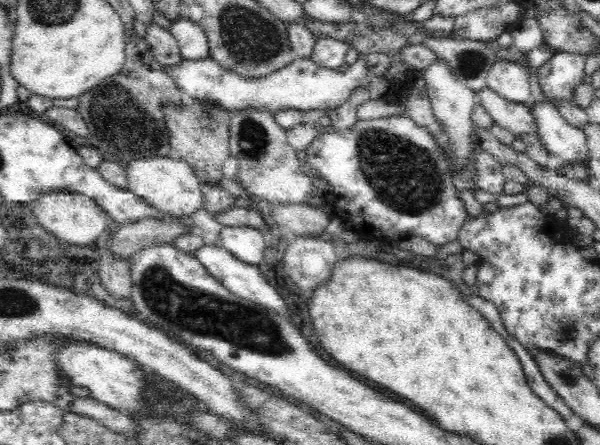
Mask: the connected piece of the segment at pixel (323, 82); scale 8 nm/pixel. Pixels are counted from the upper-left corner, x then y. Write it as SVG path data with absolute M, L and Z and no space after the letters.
M360 55L354 65L350 65L344 73L326 69L316 65L312 59L298 59L294 57L288 67L282 71L270 73L264 79L250 79L236 75L232 71L224 71L212 57L200 59L200 61L188 61L182 59L176 67L164 67L164 71L176 81L182 101L186 105L192 105L194 101L214 103L224 111L246 111L246 109L258 109L258 111L270 111L276 115L284 109L296 109L296 111L310 111L310 109L338 109L344 105L350 95L362 87L368 89L370 83L370 71L366 67L366 55Z

